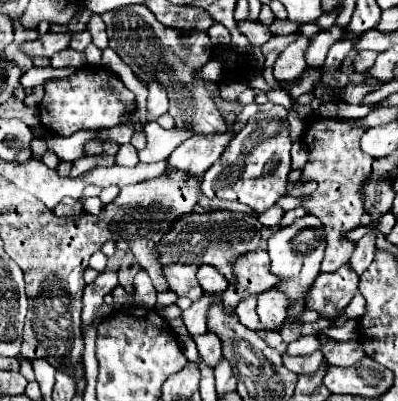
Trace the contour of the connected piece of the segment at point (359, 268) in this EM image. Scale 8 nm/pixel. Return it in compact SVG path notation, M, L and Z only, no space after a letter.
M372 230L366 236L362 236L358 240L358 246L356 246L352 258L350 258L350 266L358 272L358 276L364 274L364 270L370 266L370 262L374 258L374 248L376 248L374 238L376 238L376 232L372 234Z

